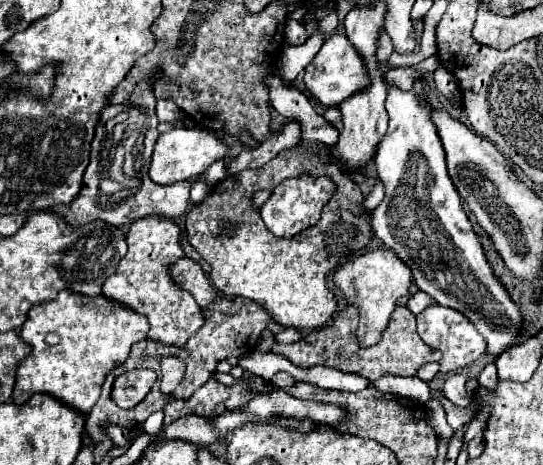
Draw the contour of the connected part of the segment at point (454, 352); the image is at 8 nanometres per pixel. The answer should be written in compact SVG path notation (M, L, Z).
M430 305L418 315L418 335L422 341L434 349L442 351L442 361L440 361L440 373L454 373L470 363L474 363L484 351L484 339L482 335L474 329L474 325L456 309L442 307L442 305Z

